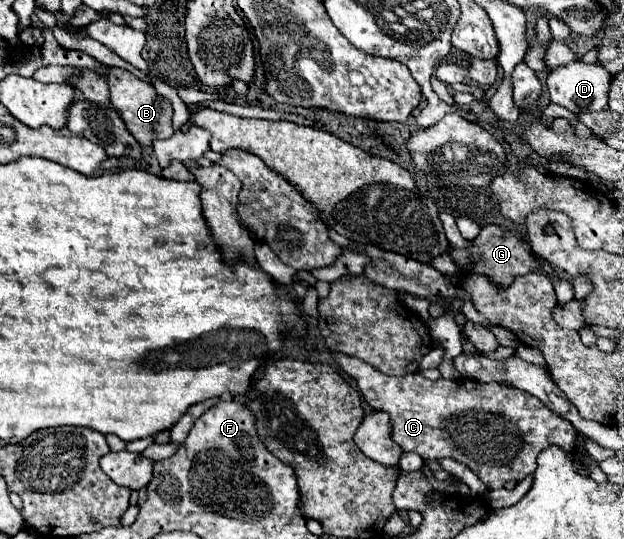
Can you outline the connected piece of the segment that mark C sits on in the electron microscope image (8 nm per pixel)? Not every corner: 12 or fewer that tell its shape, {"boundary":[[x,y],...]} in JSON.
{"boundary":[[329,352],[393,440],[489,490],[577,430],[523,390]]}

